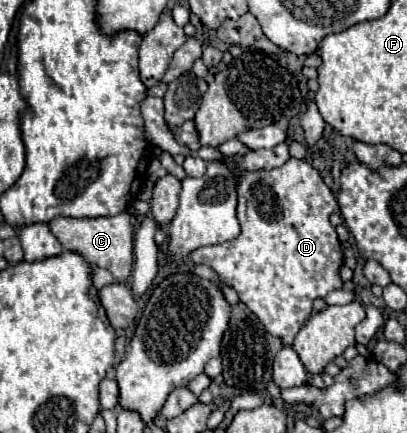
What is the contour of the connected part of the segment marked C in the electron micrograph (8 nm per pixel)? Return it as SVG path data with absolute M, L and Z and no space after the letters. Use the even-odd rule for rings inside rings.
M118 213L112 217L54 217L50 221L52 233L60 239L62 247L66 251L78 251L88 263L96 267L104 267L112 271L118 283L126 283L126 279L132 275L134 265L134 227L130 223L130 213Z

